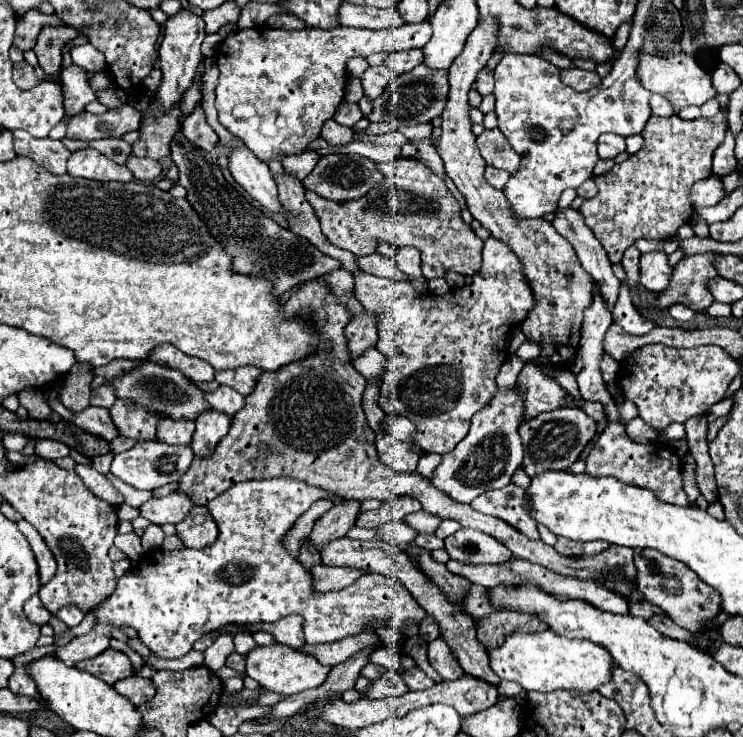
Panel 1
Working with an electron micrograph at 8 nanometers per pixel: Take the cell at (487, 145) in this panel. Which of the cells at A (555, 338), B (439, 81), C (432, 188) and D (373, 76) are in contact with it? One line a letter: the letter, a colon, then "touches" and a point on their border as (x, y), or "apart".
A: touches (479, 151)
B: apart
C: apart
D: apart

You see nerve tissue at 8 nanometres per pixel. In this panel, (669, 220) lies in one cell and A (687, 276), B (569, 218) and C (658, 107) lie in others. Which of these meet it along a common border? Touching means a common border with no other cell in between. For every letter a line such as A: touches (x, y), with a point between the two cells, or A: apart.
A: apart
B: touches (595, 237)
C: touches (662, 116)

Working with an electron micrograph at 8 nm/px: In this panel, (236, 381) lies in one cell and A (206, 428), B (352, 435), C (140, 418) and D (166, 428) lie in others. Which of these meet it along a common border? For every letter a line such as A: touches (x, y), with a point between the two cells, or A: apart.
A: apart
B: touches (254, 385)
C: apart
D: apart

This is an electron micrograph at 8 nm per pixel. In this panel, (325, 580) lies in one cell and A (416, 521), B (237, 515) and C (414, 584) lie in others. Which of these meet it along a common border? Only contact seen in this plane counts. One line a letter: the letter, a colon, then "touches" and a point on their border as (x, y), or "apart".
A: apart
B: touches (332, 589)
C: touches (343, 566)

